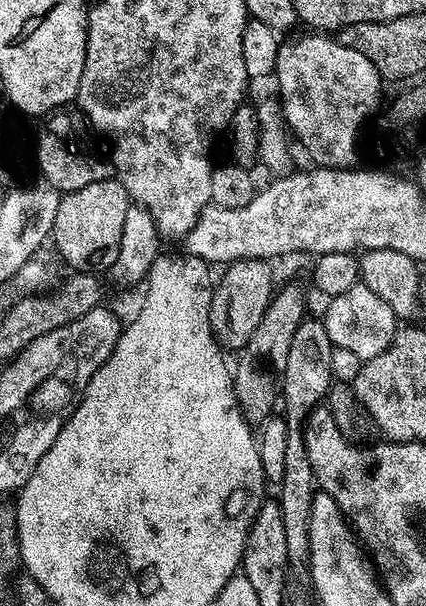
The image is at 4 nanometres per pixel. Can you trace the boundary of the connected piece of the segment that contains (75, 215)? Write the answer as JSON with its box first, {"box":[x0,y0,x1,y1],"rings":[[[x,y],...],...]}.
{"box":[51,179,132,275],"rings":[[[117,179],[89,183],[89,187],[81,187],[81,191],[62,194],[55,226],[51,228],[56,251],[72,265],[72,270],[96,275],[110,270],[117,259],[117,251],[121,251],[125,211],[129,211],[132,204],[131,196]]]}

